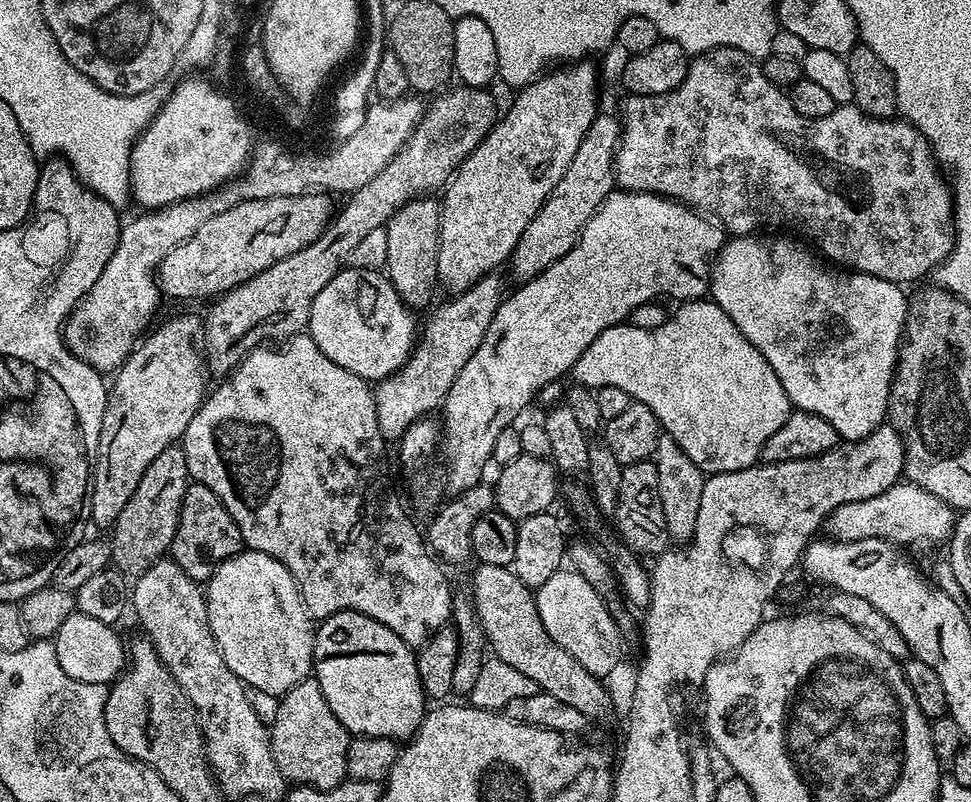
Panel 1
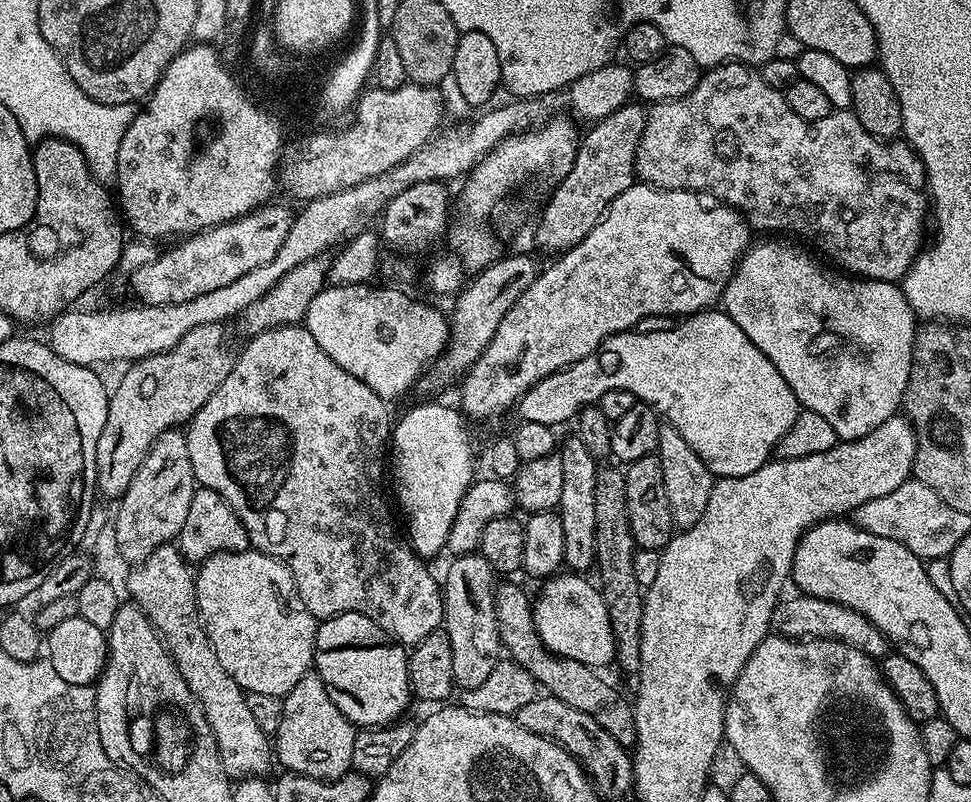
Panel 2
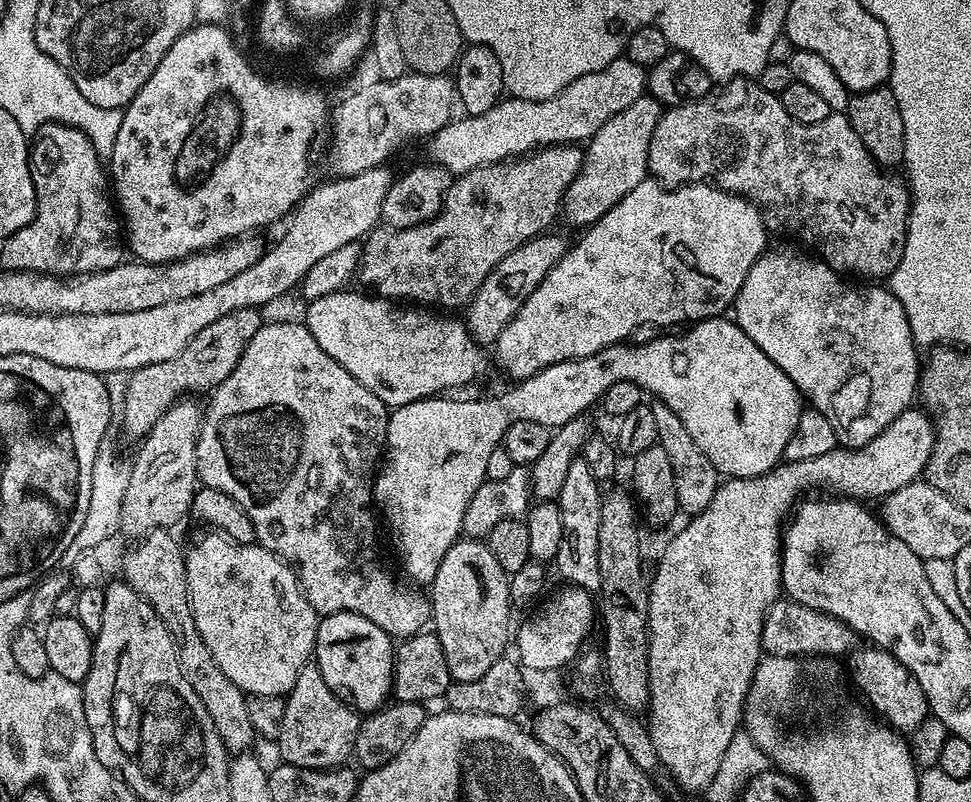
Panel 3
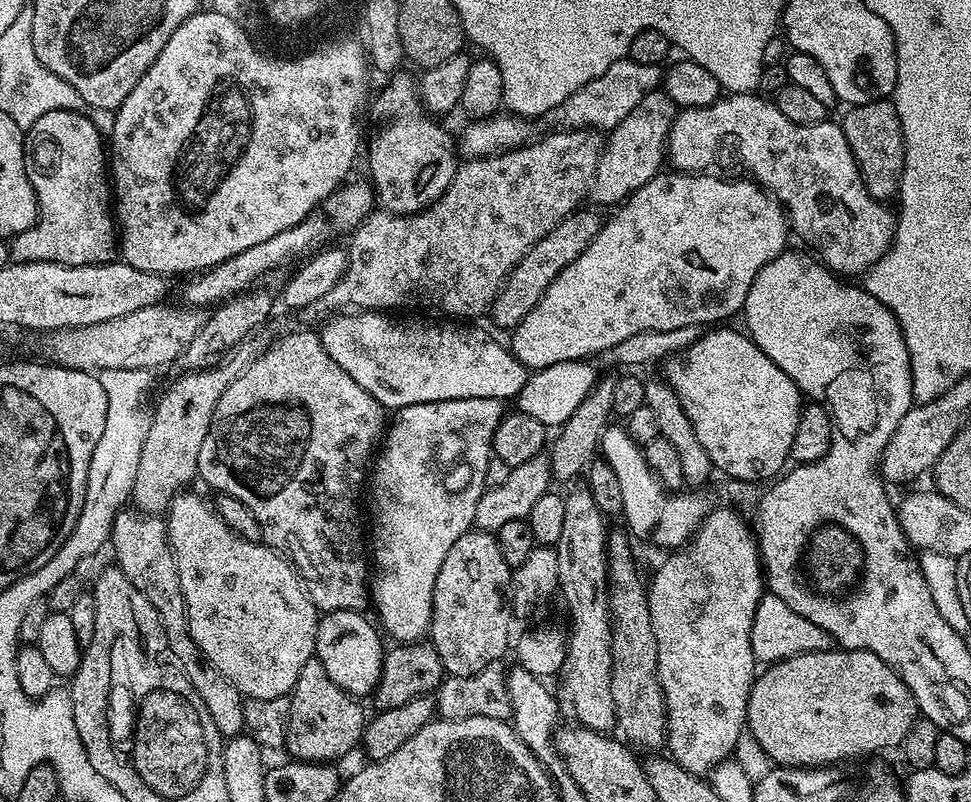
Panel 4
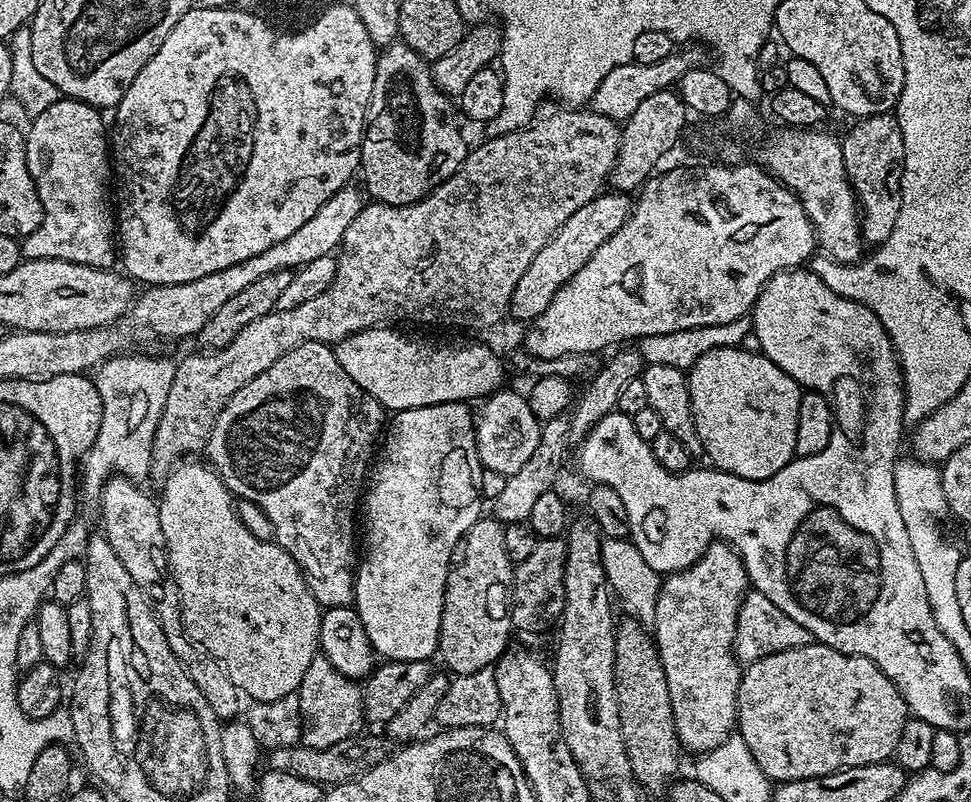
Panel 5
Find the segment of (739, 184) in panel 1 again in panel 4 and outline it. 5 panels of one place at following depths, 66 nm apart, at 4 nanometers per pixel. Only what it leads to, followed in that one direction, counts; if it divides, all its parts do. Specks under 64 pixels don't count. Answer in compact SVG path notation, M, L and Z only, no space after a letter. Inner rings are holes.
M734 92L731 94L721 95L710 106L702 106L701 108L685 108L677 111L675 120L672 121L672 129L668 131L668 143L666 145L666 160L675 171L691 172L693 174L707 174L710 176L723 176L725 178L751 178L755 183L759 184L765 192L776 197L781 204L784 205L784 211L790 221L791 227L809 244L807 247L822 261L825 268L839 274L844 278L856 278L875 267L880 259L892 249L892 240L896 237L896 218L897 213L888 209L887 203L874 199L866 190L864 185L864 176L860 173L860 168L856 165L854 154L850 150L850 146L846 140L846 134L843 127L839 123L832 124L831 119L823 120L820 124L814 126L802 126L790 122L790 118L786 118L786 114L782 114L782 110L778 110L775 102L768 104L764 100L763 95L756 92Z

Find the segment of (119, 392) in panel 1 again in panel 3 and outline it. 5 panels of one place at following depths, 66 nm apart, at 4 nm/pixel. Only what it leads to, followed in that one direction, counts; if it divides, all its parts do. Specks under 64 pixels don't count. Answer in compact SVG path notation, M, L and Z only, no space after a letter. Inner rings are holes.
M259 308L234 310L234 314L226 314L226 318L218 318L218 322L210 322L206 330L198 330L198 334L194 334L194 338L185 346L182 354L174 358L166 358L166 362L154 362L150 366L139 368L137 372L131 373L127 377L128 386L124 391L124 399L118 408L118 424L124 427L125 434L143 438L158 422L158 418L162 418L162 414L166 414L166 410L170 410L170 406L177 400L189 394L196 394L192 392L206 391L207 393L209 390L215 390L232 373L234 366L238 366L240 356L244 353L244 347L250 342L250 338L258 334L262 323L260 315L262 312Z

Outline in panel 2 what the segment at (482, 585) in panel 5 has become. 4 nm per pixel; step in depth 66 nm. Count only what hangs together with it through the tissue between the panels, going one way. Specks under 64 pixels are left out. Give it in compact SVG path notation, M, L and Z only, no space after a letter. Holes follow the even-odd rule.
M479 554L458 556L450 562L441 583L444 616L442 627L450 638L454 680L457 687L465 692L483 683L502 652L496 616L496 573L486 558Z

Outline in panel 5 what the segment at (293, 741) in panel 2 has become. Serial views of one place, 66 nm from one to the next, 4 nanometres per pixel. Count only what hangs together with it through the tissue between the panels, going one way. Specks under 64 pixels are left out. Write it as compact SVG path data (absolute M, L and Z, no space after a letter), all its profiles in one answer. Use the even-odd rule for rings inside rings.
M317 654L306 674L302 674L298 706L302 721L302 742L308 748L325 748L343 740L351 740L361 731L359 728L366 724L363 687L344 674L338 674L330 658L322 654Z

